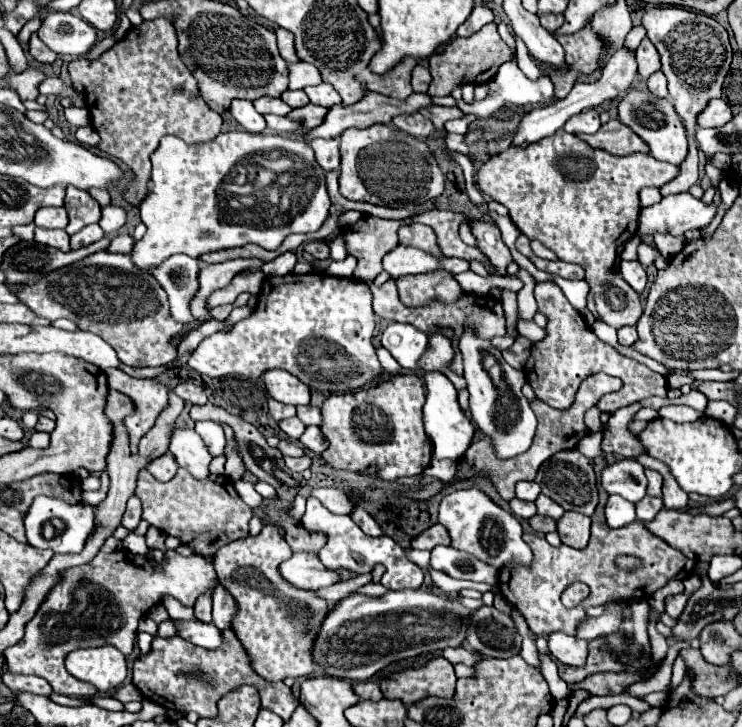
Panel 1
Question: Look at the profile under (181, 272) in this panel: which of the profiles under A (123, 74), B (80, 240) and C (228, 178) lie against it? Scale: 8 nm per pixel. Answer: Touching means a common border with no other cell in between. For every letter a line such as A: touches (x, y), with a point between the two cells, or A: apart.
A: apart
B: apart
C: touches (160, 263)

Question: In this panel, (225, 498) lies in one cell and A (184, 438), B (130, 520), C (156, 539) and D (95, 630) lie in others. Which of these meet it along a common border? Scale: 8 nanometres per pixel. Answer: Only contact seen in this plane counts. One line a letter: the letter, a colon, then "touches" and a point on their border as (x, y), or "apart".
A: touches (192, 475)
B: touches (140, 504)
C: touches (159, 529)
D: touches (202, 556)

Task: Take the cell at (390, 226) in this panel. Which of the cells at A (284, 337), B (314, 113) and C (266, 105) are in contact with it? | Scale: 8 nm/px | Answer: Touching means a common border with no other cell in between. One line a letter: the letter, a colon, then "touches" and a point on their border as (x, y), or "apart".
A: touches (359, 279)
B: apart
C: apart

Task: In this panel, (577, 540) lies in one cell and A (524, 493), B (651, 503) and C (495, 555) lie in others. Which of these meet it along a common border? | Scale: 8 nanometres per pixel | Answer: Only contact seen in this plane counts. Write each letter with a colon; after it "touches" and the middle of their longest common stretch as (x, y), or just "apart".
A: apart
B: apart
C: apart

